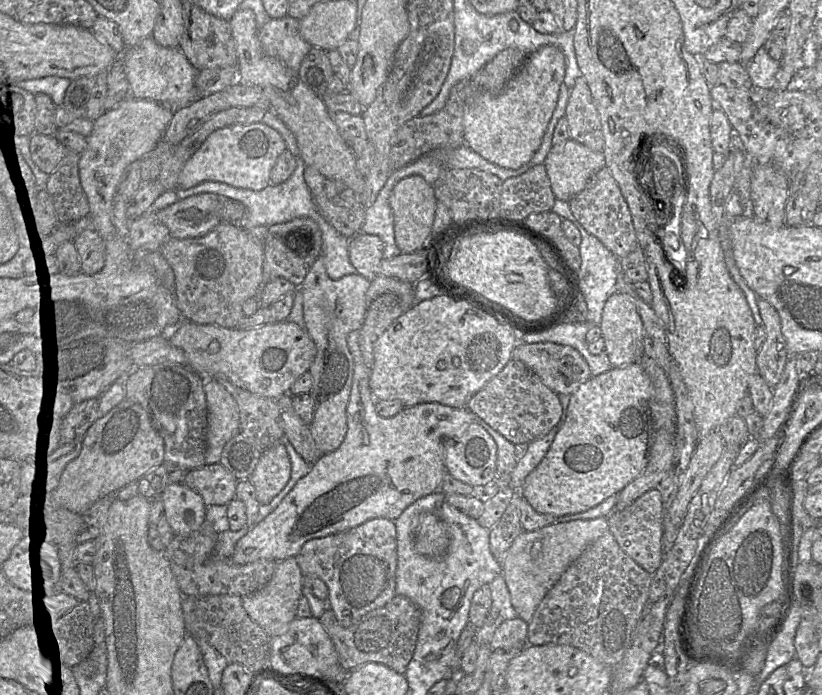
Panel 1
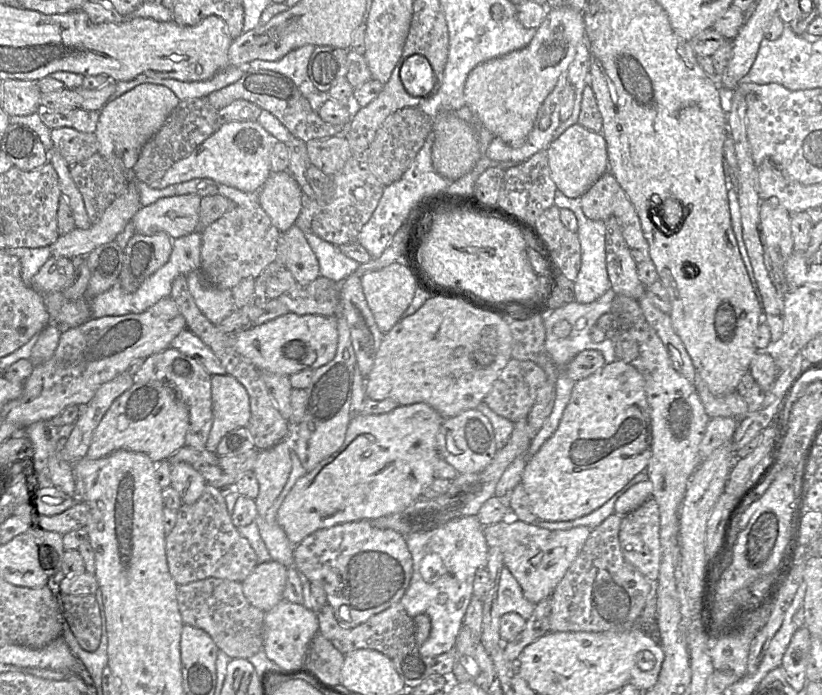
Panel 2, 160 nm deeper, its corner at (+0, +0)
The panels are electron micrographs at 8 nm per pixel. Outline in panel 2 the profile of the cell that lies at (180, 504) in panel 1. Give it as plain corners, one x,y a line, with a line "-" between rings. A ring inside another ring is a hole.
179,462
172,466
170,486
181,498
182,504
192,505
202,495
206,481
190,464

